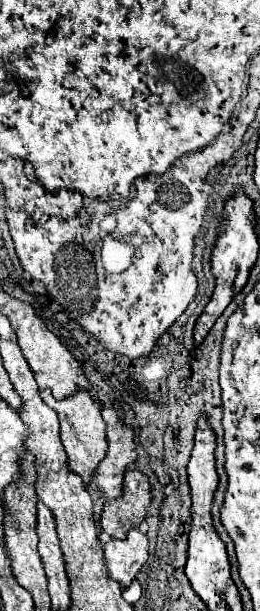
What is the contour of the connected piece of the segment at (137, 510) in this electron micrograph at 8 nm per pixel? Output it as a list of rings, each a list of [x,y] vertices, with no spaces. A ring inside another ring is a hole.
[[[127,469],[123,479],[123,497],[105,503],[101,513],[101,529],[113,539],[123,539],[125,533],[141,523],[151,503],[151,487],[143,473]]]

